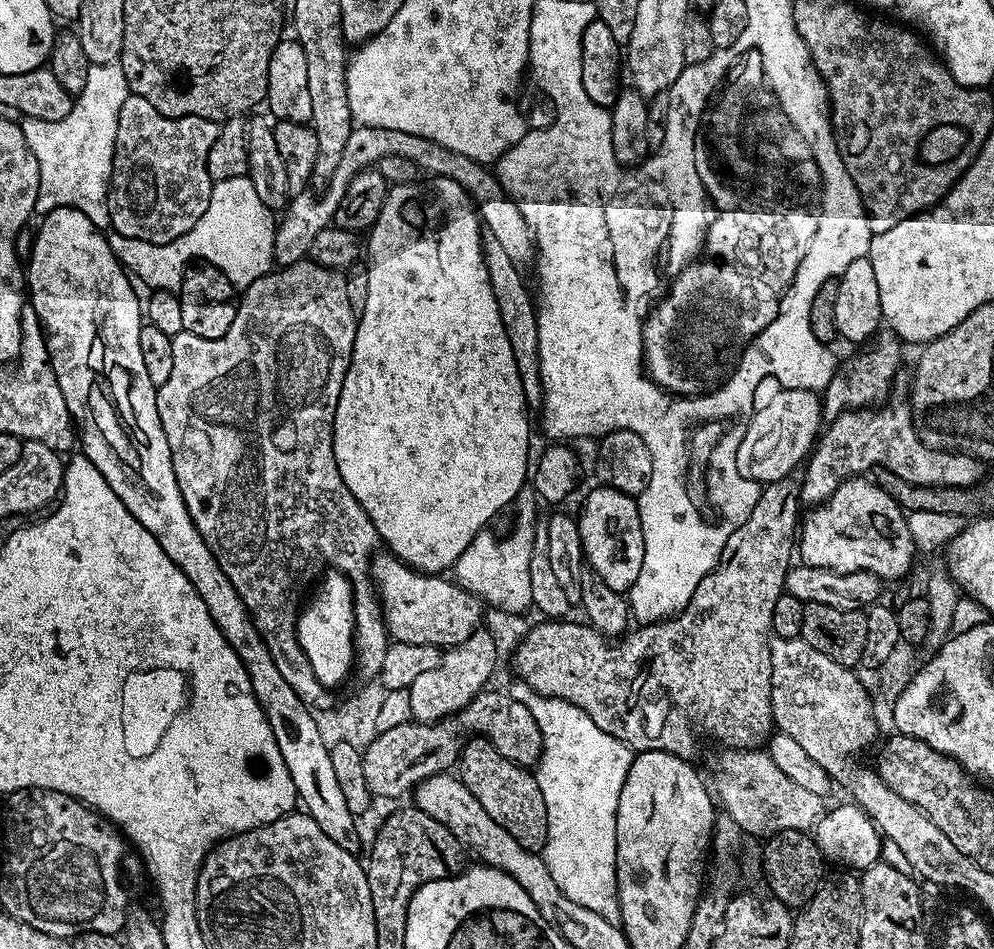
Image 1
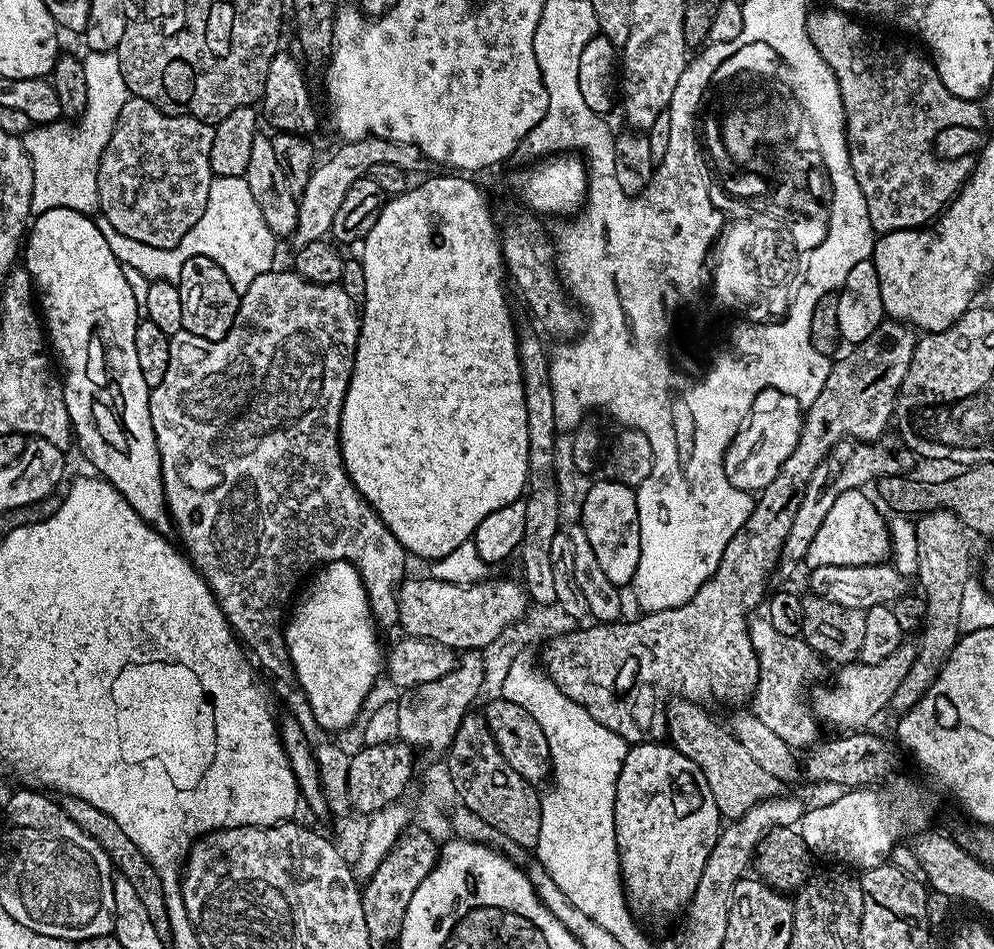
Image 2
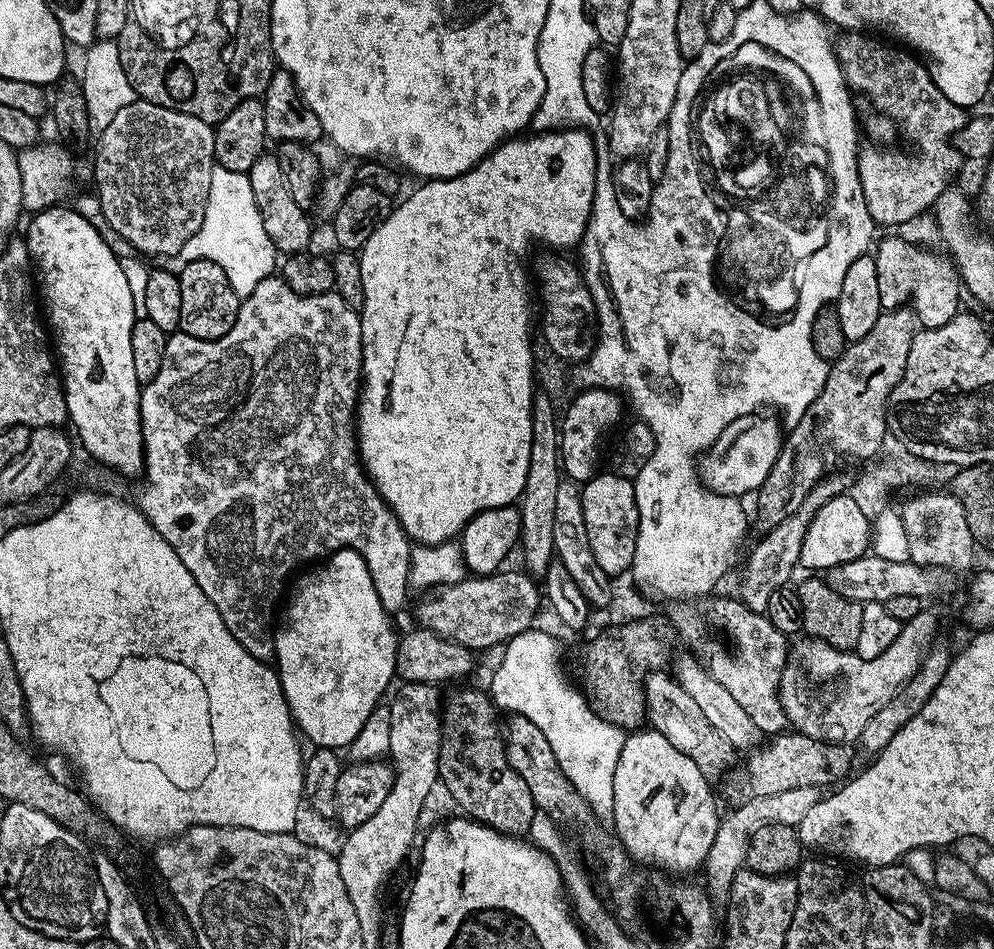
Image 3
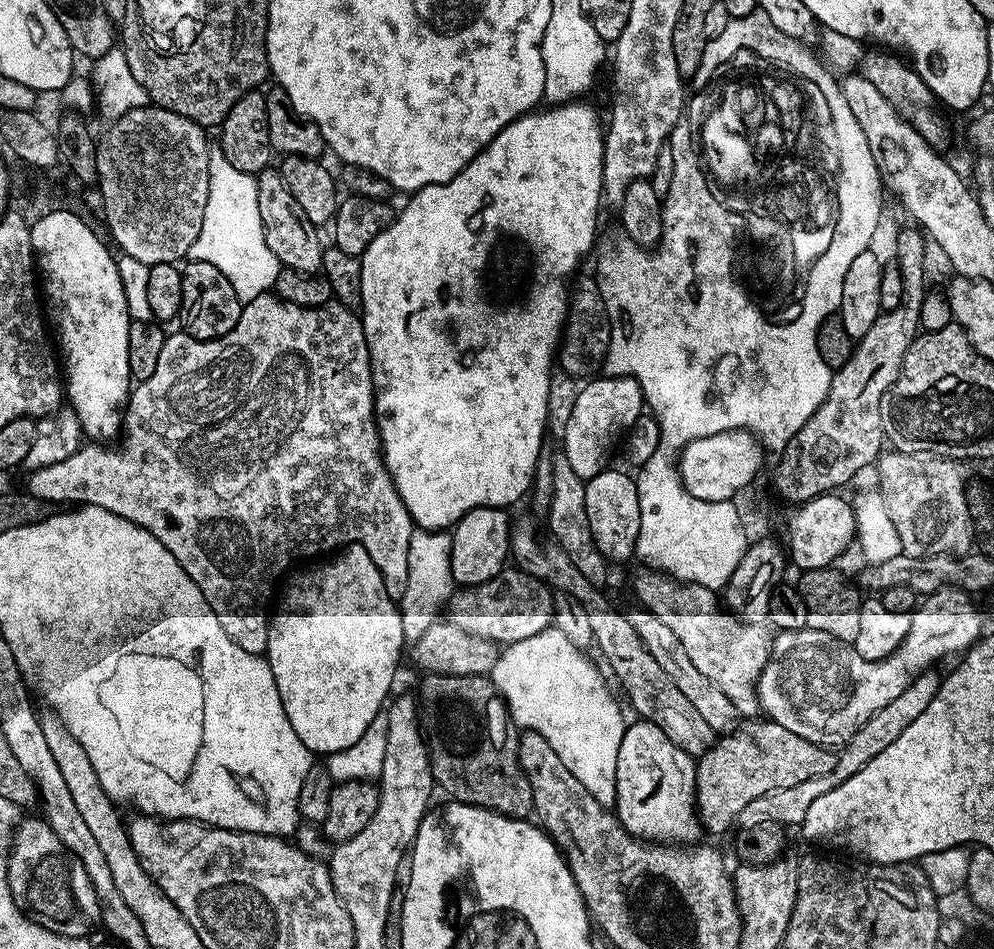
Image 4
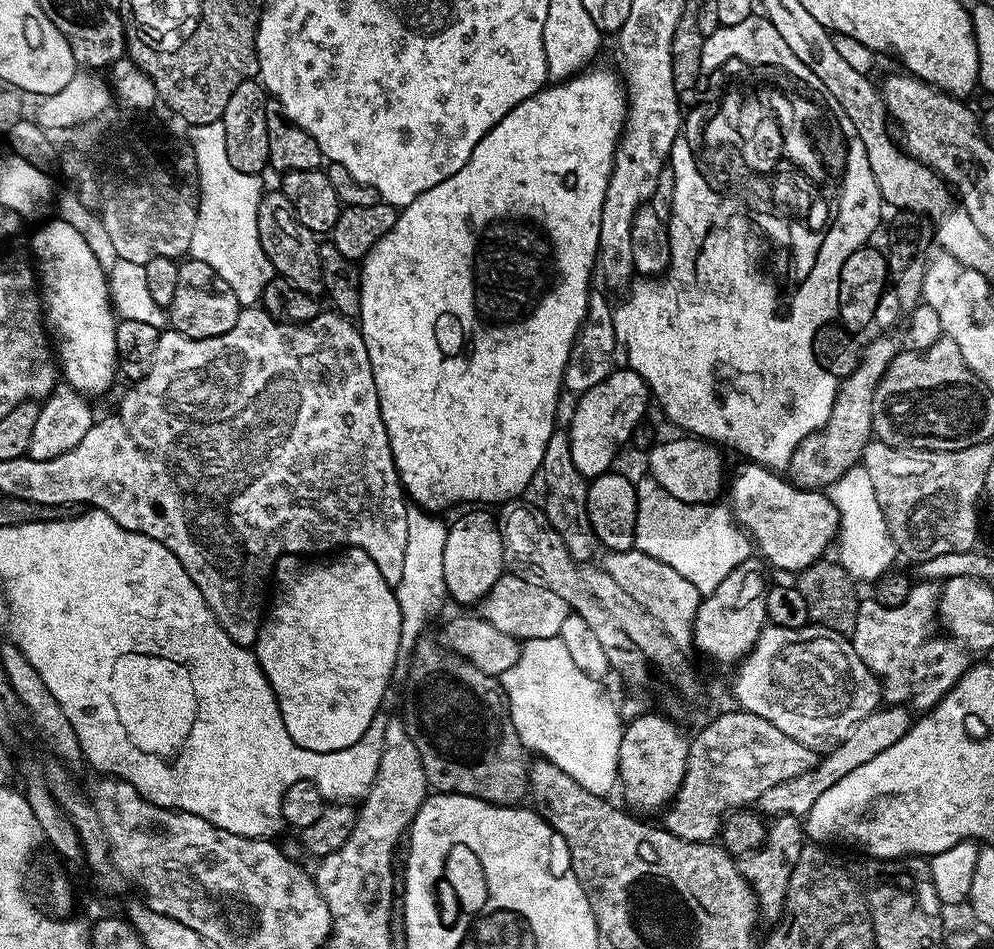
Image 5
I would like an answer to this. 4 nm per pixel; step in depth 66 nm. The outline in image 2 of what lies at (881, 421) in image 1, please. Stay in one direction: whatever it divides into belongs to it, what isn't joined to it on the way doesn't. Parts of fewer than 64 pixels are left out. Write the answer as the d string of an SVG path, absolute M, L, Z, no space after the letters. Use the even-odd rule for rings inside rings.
M851 438L839 440L830 450L828 457L818 466L818 470L814 470L810 483L806 486L806 494L802 502L798 502L798 514L794 514L794 522L790 522L790 530L786 534L784 550L778 565L779 571L788 572L795 564L805 563L810 542L814 542L814 534L818 534L818 526L826 522L830 506L834 506L834 502L838 502L838 498L844 492L855 488L863 489L885 473L899 473L900 464L908 464L911 460L914 460L913 453L907 450L900 450L900 453L891 452L884 442L868 443Z

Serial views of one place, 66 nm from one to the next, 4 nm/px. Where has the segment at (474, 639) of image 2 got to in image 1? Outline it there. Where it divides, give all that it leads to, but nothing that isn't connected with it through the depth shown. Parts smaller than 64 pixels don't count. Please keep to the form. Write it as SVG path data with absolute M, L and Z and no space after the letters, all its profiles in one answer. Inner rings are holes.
M391 554L375 555L370 565L373 585L384 609L389 637L397 644L429 644L441 650L466 642L482 624L482 604L467 588L440 574L418 572Z

